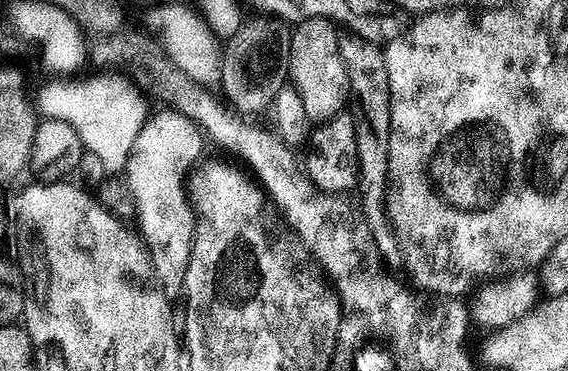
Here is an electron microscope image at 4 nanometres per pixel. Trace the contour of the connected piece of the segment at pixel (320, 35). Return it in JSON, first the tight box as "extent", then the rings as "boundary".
{"extent":[289,17,352,123],"boundary":[[[305,17],[291,31],[291,68],[289,81],[297,95],[301,97],[301,107],[305,107],[305,115],[309,115],[312,123],[330,123],[339,113],[348,108],[348,99],[352,96],[349,75],[346,65],[338,53],[338,35],[340,30],[336,22],[327,17]]]}

